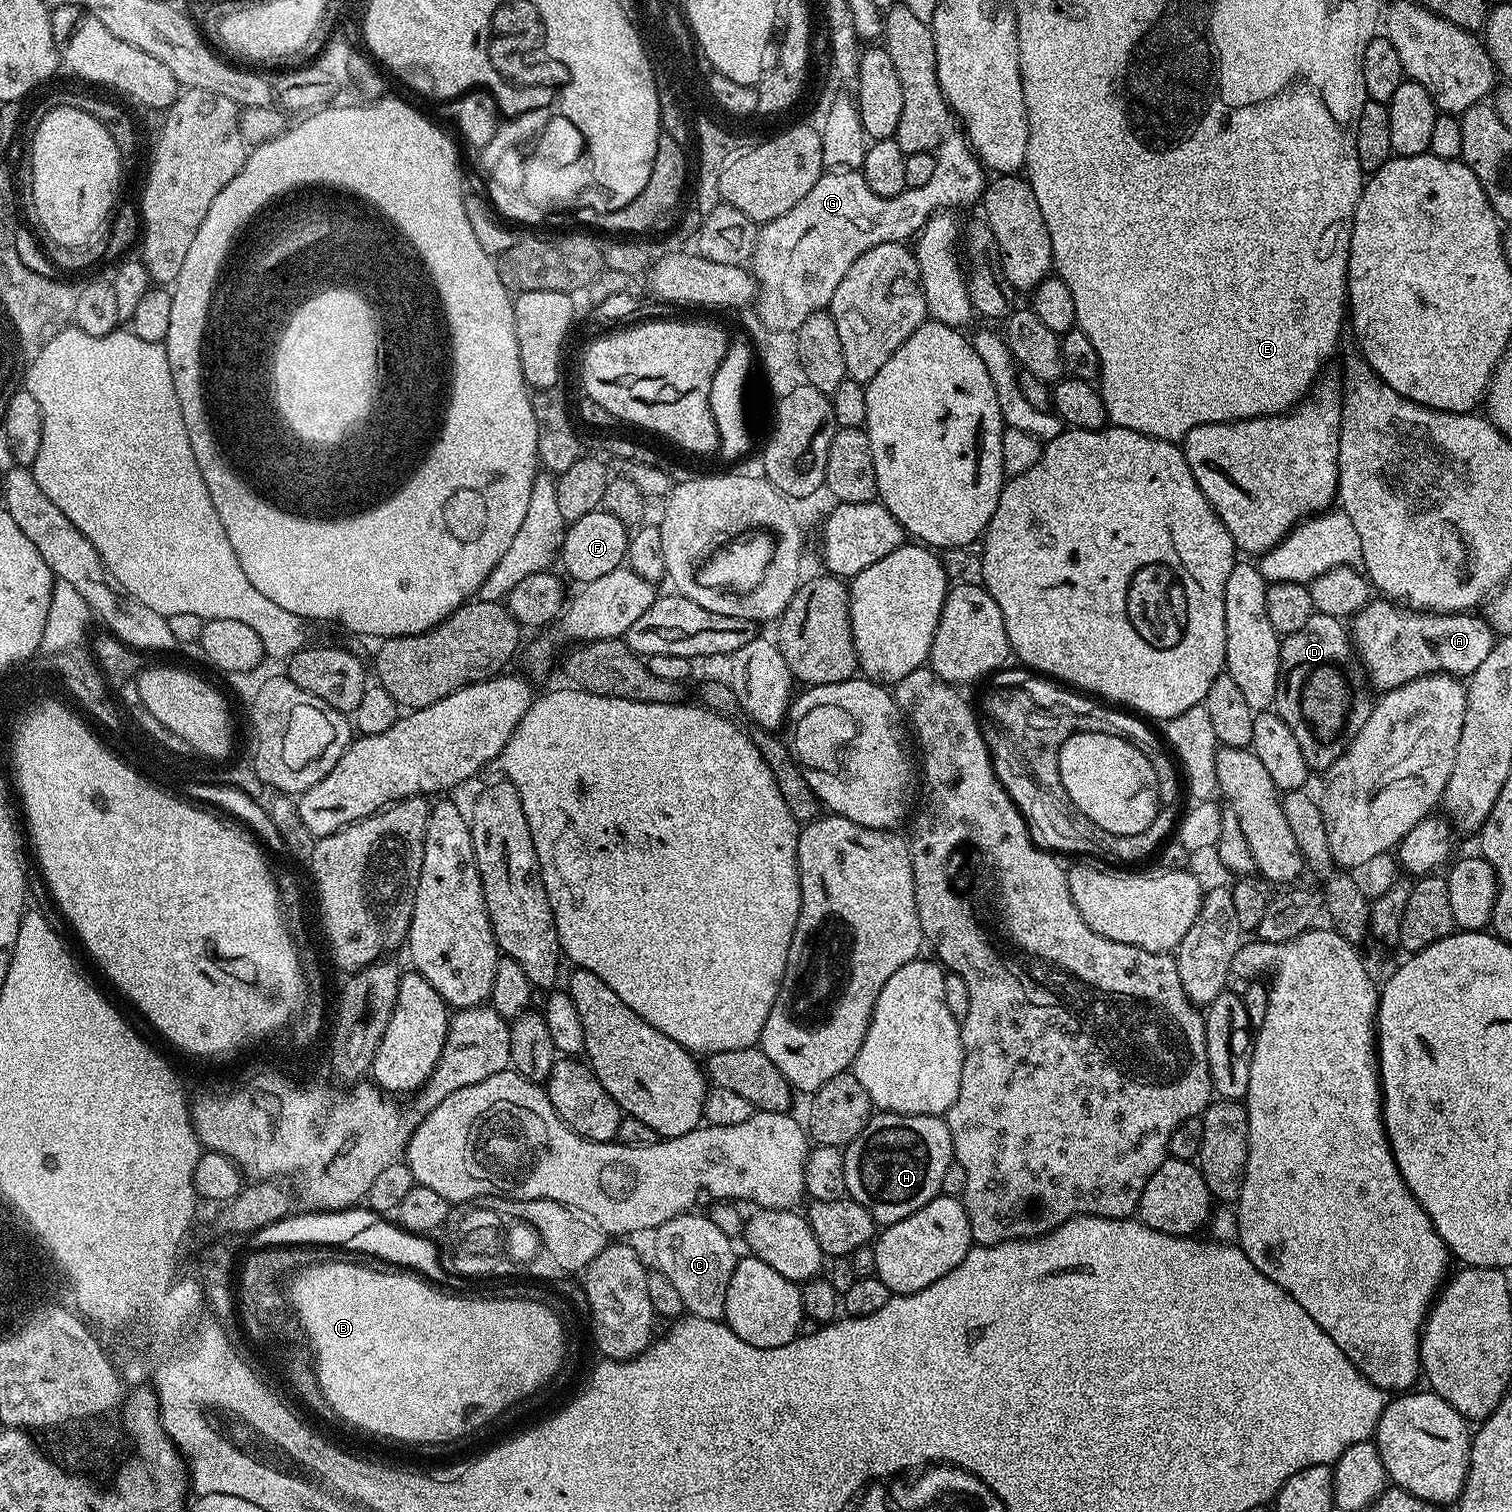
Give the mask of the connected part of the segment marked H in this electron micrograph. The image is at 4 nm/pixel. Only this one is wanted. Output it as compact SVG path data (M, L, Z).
M877 1111L868 1124L843 1149L846 1193L866 1206L877 1225L887 1226L910 1218L926 1202L941 1195L946 1166L954 1162L947 1119L939 1116L903 1116Z

